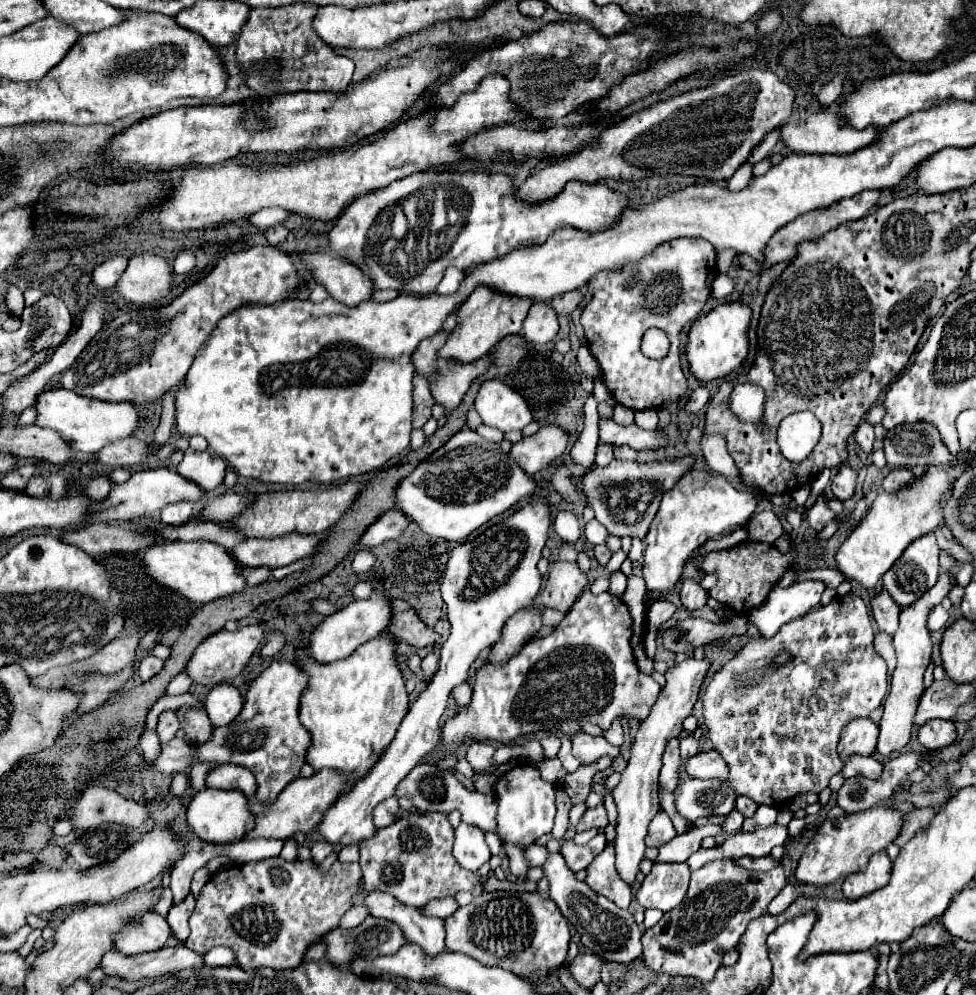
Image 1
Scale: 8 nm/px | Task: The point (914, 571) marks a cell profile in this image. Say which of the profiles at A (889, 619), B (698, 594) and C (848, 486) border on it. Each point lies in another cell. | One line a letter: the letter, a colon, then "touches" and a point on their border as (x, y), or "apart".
A: touches (892, 597)
B: apart
C: apart

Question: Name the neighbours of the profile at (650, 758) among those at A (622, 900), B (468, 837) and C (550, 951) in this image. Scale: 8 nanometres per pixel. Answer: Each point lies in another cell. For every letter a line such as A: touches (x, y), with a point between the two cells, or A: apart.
A: touches (618, 873)
B: apart
C: apart

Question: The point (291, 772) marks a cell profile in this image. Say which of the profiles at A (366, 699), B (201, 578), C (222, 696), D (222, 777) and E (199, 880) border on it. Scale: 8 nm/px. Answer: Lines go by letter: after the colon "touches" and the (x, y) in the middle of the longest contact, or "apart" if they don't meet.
A: touches (299, 709)
B: apart
C: touches (235, 718)
D: touches (243, 767)
E: apart

